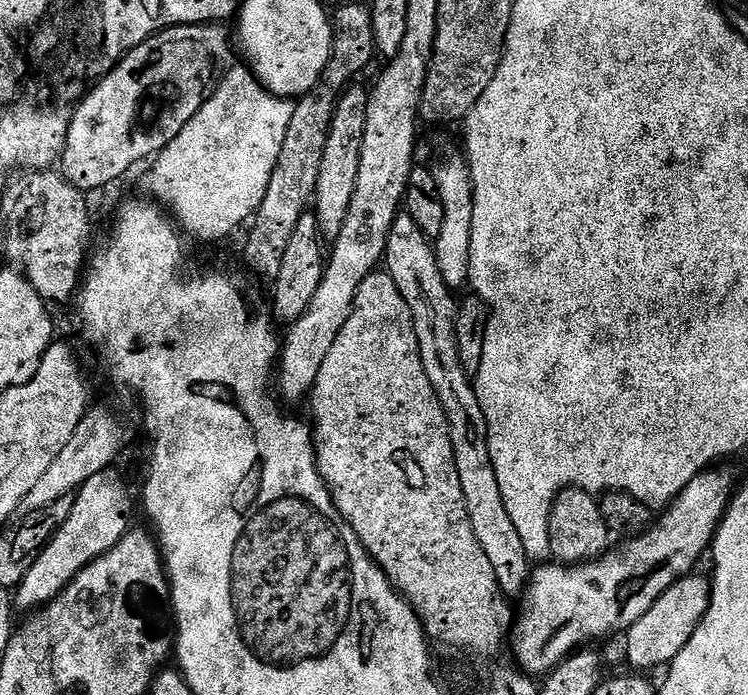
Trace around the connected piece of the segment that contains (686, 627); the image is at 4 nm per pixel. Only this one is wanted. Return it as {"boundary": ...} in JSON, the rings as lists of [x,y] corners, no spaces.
{"boundary":[[[689,574],[675,580],[660,595],[658,602],[654,602],[654,606],[650,606],[650,610],[646,610],[646,614],[642,614],[642,618],[638,618],[638,622],[634,622],[634,626],[628,629],[626,633],[628,660],[636,667],[633,669],[644,670],[640,668],[660,667],[663,669],[671,664],[674,658],[678,658],[678,654],[684,649],[686,642],[690,642],[694,630],[698,630],[698,626],[710,606],[712,597],[711,579],[707,575],[696,575]]]}

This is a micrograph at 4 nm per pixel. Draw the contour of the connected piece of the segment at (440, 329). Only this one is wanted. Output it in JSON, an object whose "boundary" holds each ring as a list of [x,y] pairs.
{"boundary":[[[406,214],[396,217],[392,233],[388,236],[383,263],[388,276],[394,278],[394,286],[398,286],[402,298],[406,298],[406,306],[410,306],[422,366],[446,414],[450,442],[454,446],[454,462],[458,466],[458,478],[462,482],[462,495],[466,498],[470,526],[474,526],[474,538],[478,538],[478,546],[486,550],[486,559],[492,563],[498,586],[504,595],[509,598],[519,597],[528,586],[530,561],[526,546],[522,546],[522,538],[518,538],[518,530],[506,511],[506,502],[502,502],[498,474],[494,474],[494,462],[490,462],[486,414],[482,414],[473,381],[466,370],[462,370],[462,362],[458,358],[458,300],[452,297],[455,296],[453,289],[442,278],[442,270],[438,270],[433,241],[420,233],[414,226],[414,218]]]}

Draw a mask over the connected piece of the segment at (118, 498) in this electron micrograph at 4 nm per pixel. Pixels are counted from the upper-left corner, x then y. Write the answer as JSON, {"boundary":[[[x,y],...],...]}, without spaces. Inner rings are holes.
{"boundary":[[[113,466],[98,470],[90,482],[75,493],[70,518],[52,535],[52,541],[40,551],[40,557],[30,566],[26,578],[15,589],[14,604],[17,609],[39,610],[61,592],[69,582],[90,562],[104,556],[130,530],[128,515],[132,512],[132,492]]]}

